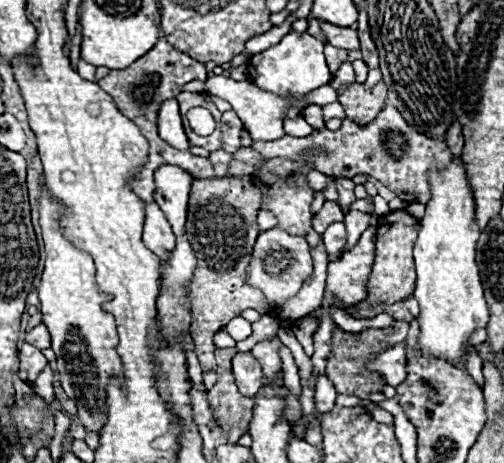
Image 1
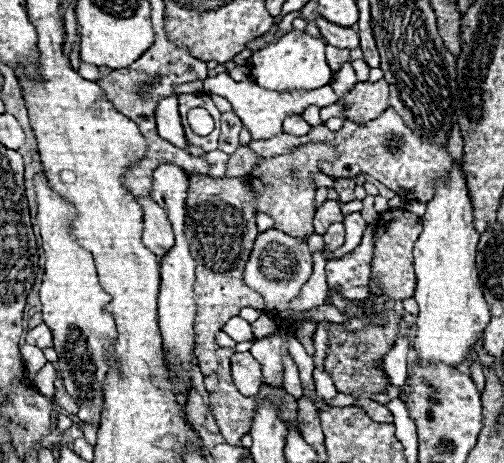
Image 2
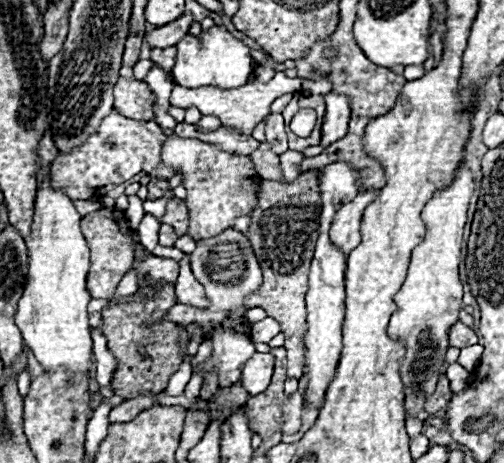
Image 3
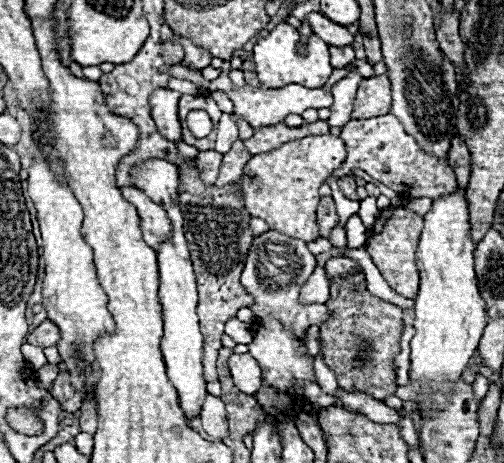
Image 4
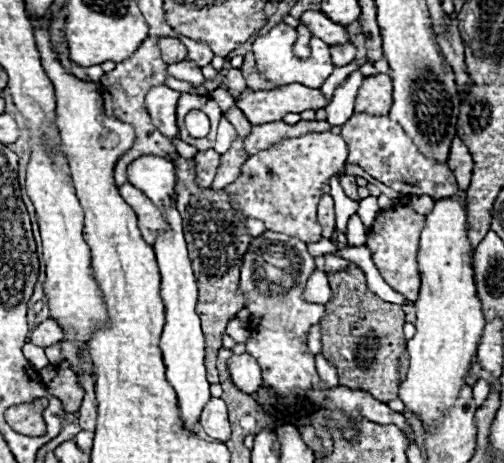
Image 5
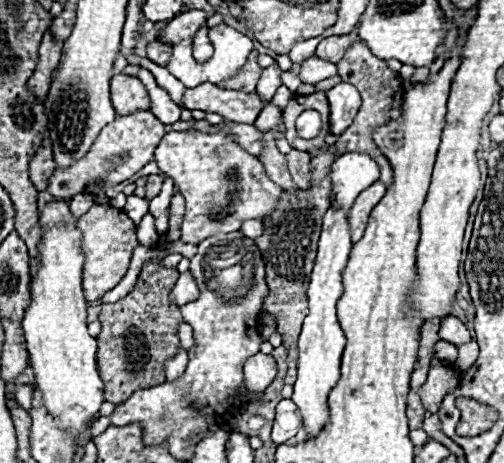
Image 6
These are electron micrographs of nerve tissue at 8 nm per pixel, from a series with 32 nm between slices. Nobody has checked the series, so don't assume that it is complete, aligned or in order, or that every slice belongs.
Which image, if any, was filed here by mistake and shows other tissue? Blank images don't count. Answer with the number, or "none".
none

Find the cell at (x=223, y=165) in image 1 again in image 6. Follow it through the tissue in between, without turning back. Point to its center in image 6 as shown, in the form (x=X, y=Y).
(x=299, y=161)

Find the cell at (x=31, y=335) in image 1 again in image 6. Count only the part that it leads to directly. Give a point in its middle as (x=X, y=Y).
(x=454, y=332)

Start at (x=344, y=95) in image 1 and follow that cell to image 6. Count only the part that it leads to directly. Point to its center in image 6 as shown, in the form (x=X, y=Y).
(x=127, y=95)

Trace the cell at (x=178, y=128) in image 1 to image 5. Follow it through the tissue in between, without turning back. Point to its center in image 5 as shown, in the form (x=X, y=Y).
(x=161, y=103)

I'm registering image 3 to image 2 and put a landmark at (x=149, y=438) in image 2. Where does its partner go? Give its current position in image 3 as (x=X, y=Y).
(x=354, y=438)

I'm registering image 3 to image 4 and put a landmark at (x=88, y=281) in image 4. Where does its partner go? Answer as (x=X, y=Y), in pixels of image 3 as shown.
(x=415, y=281)

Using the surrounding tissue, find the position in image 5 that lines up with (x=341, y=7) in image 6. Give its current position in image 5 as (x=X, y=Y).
(x=162, y=7)

